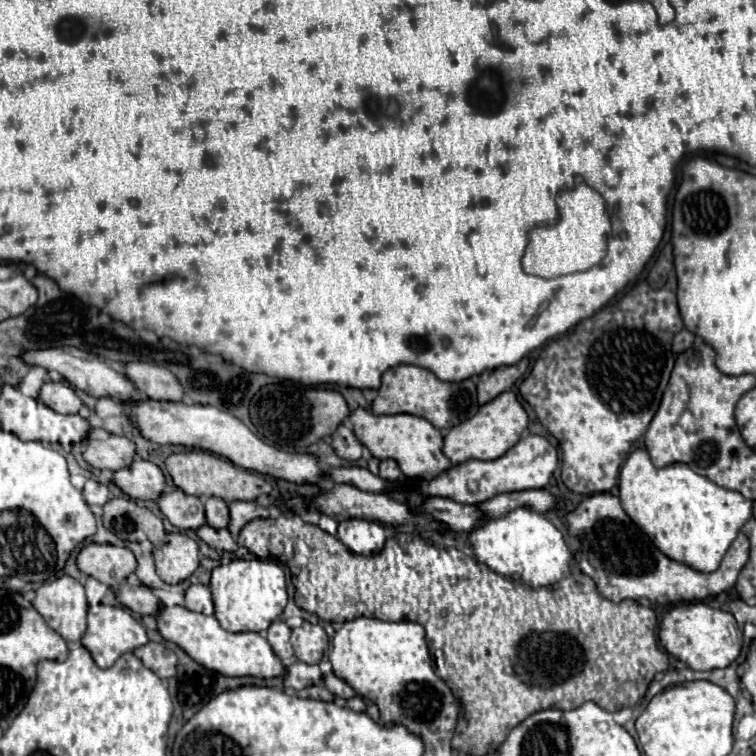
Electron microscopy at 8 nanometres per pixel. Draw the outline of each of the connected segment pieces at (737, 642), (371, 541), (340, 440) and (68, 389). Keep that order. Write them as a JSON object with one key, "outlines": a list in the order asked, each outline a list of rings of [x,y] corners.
{"outlines":[[[[705,601],[682,602],[674,605],[660,623],[658,639],[669,655],[680,659],[694,671],[728,667],[742,649],[742,631],[732,613],[714,609]]],[[[348,519],[338,525],[338,539],[354,553],[376,555],[384,547],[386,533],[378,521]]],[[[340,425],[332,435],[332,447],[340,459],[354,463],[362,457],[362,443],[356,439],[354,431],[346,425]]],[[[48,381],[42,385],[40,389],[40,399],[54,409],[56,413],[78,413],[84,403],[82,399],[76,395],[76,391],[72,389],[72,385],[64,383],[64,381]]]]}

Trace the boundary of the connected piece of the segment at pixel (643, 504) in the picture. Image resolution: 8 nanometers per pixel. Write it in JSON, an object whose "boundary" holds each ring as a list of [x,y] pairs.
{"boundary":[[[636,449],[628,455],[620,469],[618,487],[624,511],[658,549],[666,557],[704,573],[718,569],[726,549],[752,517],[752,501],[744,499],[740,493],[718,487],[684,463],[658,469],[652,465],[646,449]]]}

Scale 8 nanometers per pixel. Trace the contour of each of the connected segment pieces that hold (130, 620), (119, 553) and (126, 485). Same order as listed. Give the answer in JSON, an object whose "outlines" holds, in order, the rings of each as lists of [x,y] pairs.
{"outlines":[[[[94,605],[88,609],[88,629],[86,635],[82,637],[82,645],[90,651],[94,663],[98,667],[112,667],[114,661],[124,655],[130,653],[142,645],[148,643],[146,637],[146,629],[132,617],[132,613],[124,607],[112,607],[112,605]]],[[[90,543],[78,553],[78,569],[108,587],[116,587],[136,569],[136,557],[128,547]]],[[[138,457],[130,467],[114,473],[114,483],[136,501],[156,501],[166,487],[166,477],[158,465]]]]}

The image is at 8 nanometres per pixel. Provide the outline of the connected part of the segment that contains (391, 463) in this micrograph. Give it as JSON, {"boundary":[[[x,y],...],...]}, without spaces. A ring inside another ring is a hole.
{"boundary":[[[394,459],[380,461],[380,477],[388,479],[388,481],[396,481],[396,479],[402,477],[402,473],[400,473],[400,469],[398,469],[398,465],[396,465]]]}

